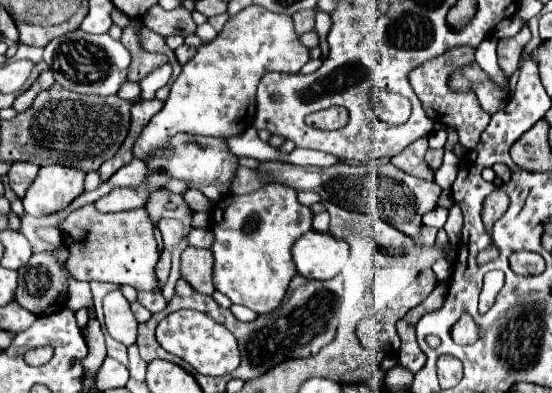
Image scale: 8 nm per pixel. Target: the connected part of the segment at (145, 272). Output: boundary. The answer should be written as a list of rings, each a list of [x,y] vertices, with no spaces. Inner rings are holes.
[[[89,204],[71,212],[59,230],[71,250],[67,268],[73,278],[87,282],[99,280],[111,284],[129,284],[135,290],[145,292],[161,290],[161,284],[155,276],[155,264],[159,262],[161,252],[157,252],[153,224],[145,208],[101,214],[93,204]]]

